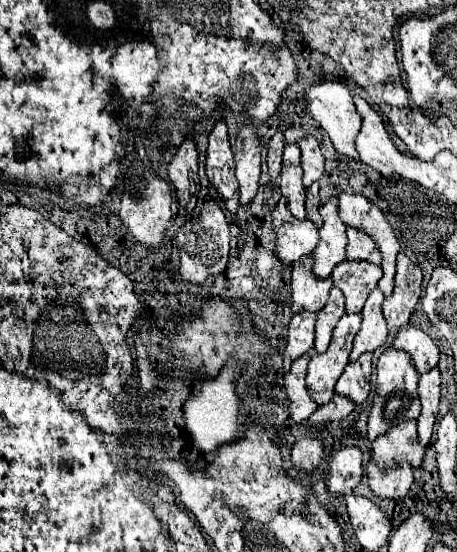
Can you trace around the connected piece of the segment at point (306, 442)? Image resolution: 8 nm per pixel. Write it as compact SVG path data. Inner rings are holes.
M301 437L291 449L291 463L297 471L313 473L323 457L323 445L319 439Z

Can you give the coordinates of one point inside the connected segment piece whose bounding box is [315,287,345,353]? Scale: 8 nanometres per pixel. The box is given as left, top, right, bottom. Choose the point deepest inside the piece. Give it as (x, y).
(327, 318)

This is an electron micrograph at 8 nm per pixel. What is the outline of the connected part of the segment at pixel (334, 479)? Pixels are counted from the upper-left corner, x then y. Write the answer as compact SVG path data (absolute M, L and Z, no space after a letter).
M345 447L331 459L325 485L331 493L353 491L363 477L363 453L357 447Z

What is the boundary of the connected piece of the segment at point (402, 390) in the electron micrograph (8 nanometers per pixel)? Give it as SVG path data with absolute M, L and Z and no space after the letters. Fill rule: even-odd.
M393 347L385 349L377 361L377 383L375 383L375 397L367 419L367 437L375 441L379 435L387 433L391 427L417 419L419 415L419 397L417 397L417 379L419 373L411 367L411 359L407 359L405 351L395 351Z

